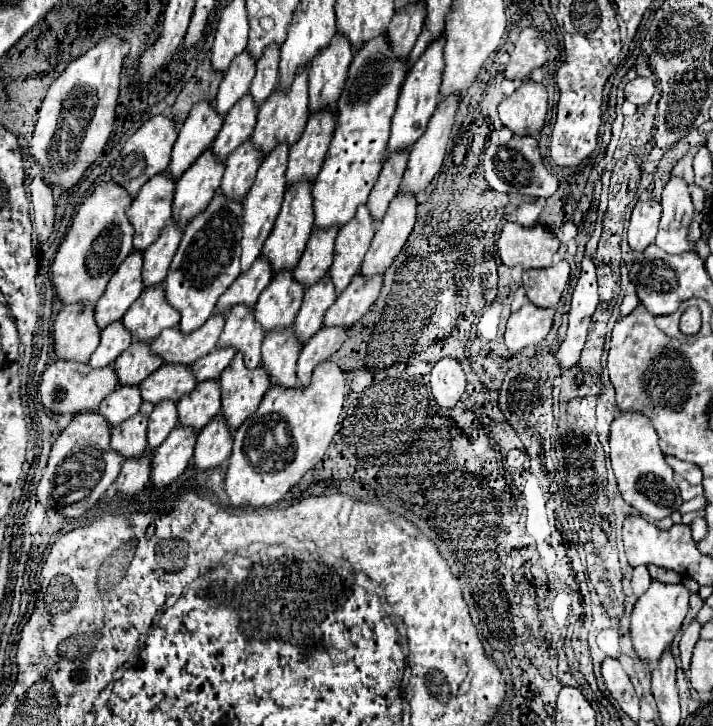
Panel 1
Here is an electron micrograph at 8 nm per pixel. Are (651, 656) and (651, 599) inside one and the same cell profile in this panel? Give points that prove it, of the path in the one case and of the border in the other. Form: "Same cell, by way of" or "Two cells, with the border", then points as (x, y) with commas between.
Same cell, by way of (647, 628)

